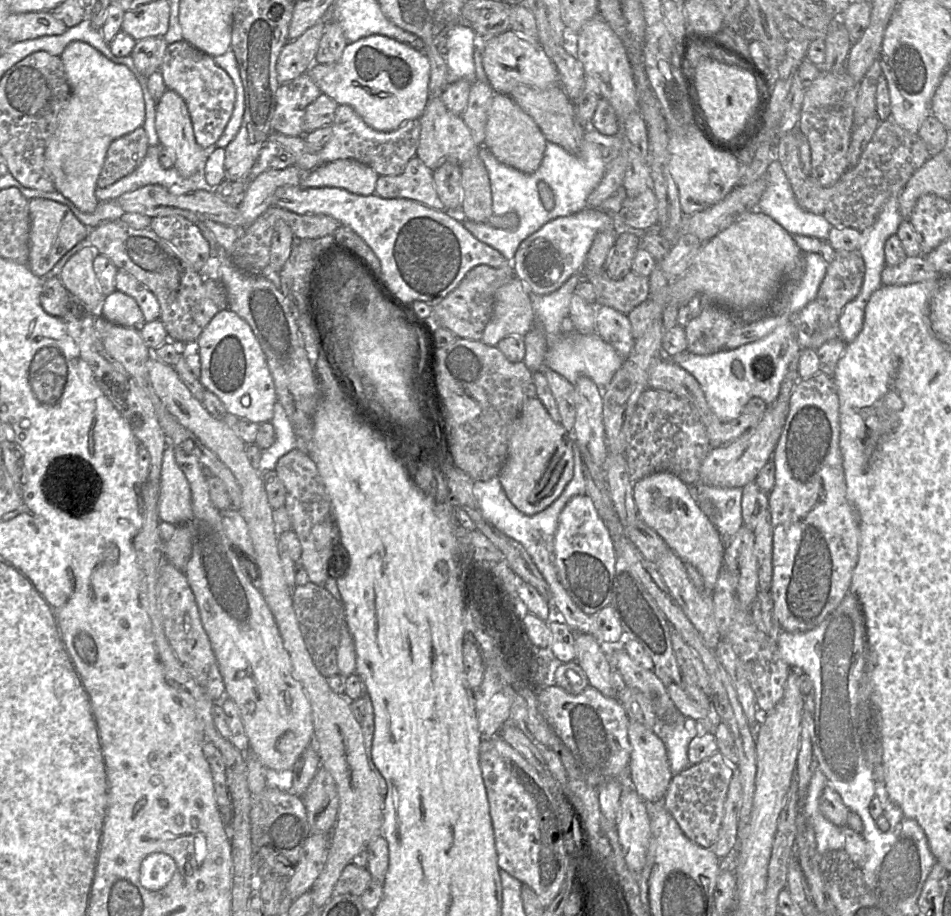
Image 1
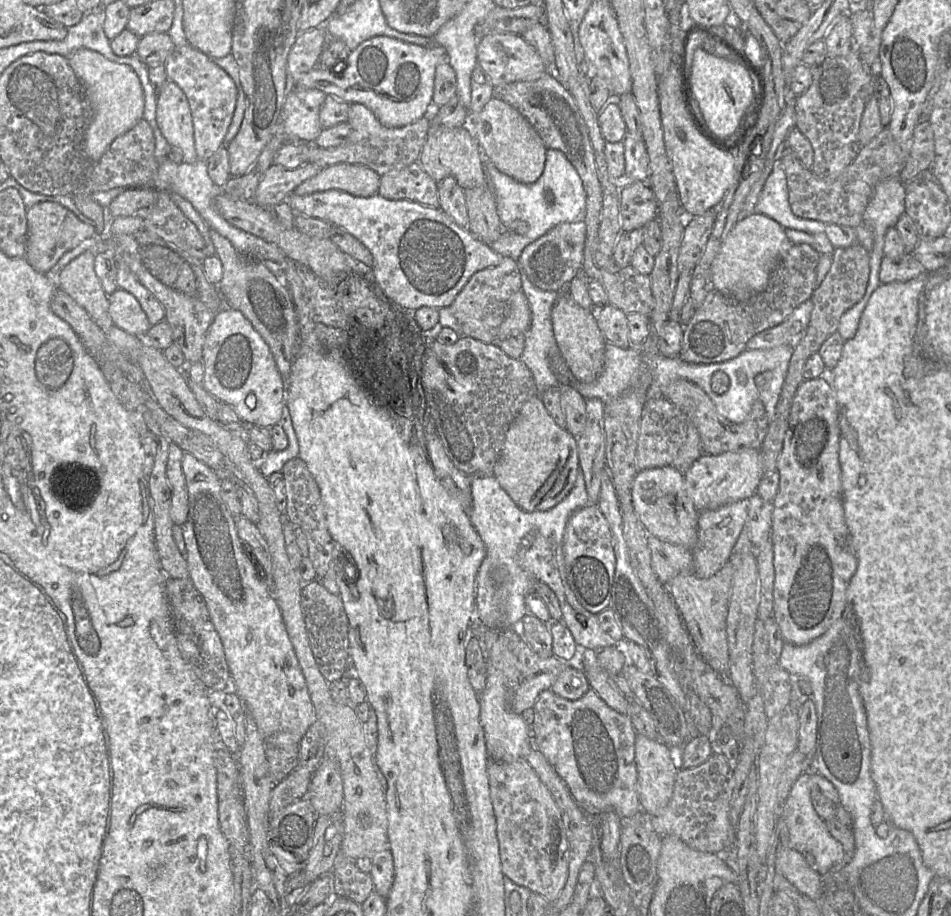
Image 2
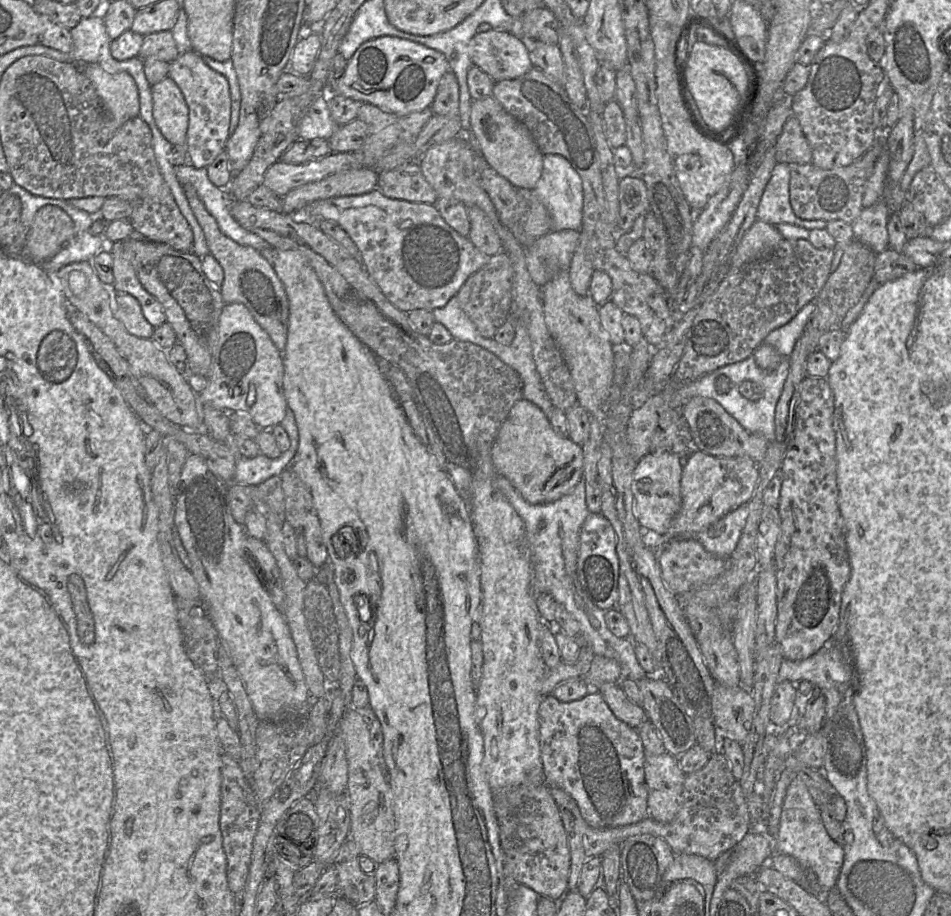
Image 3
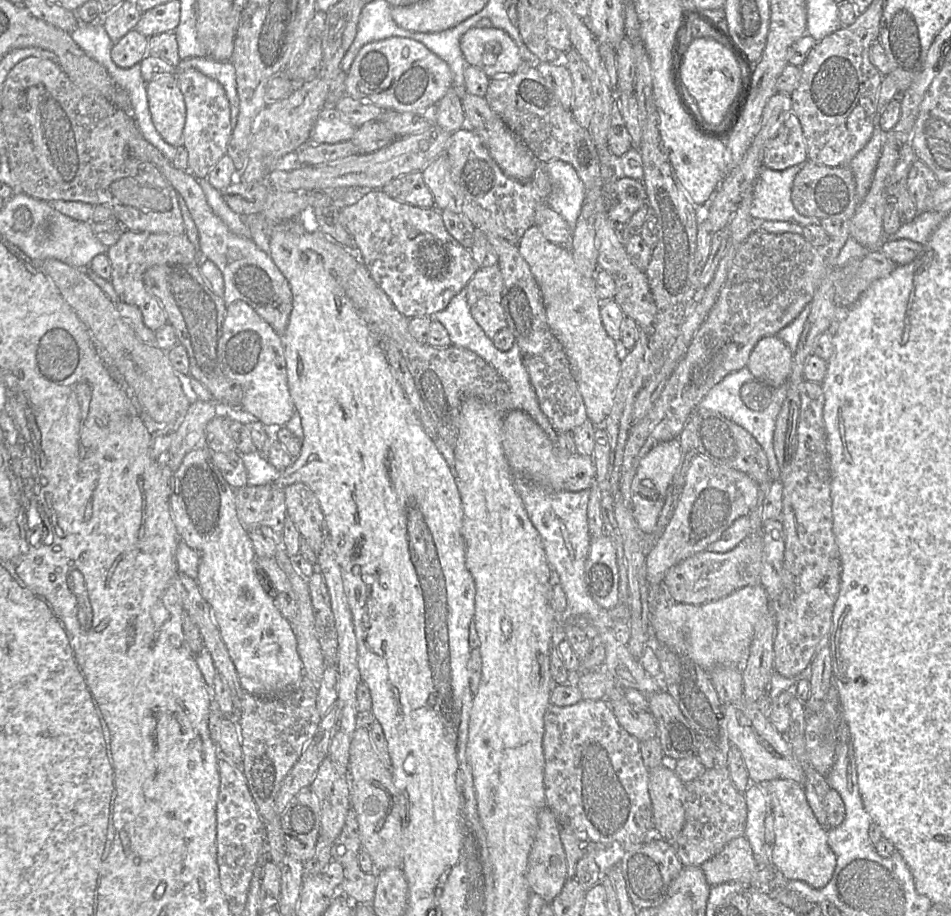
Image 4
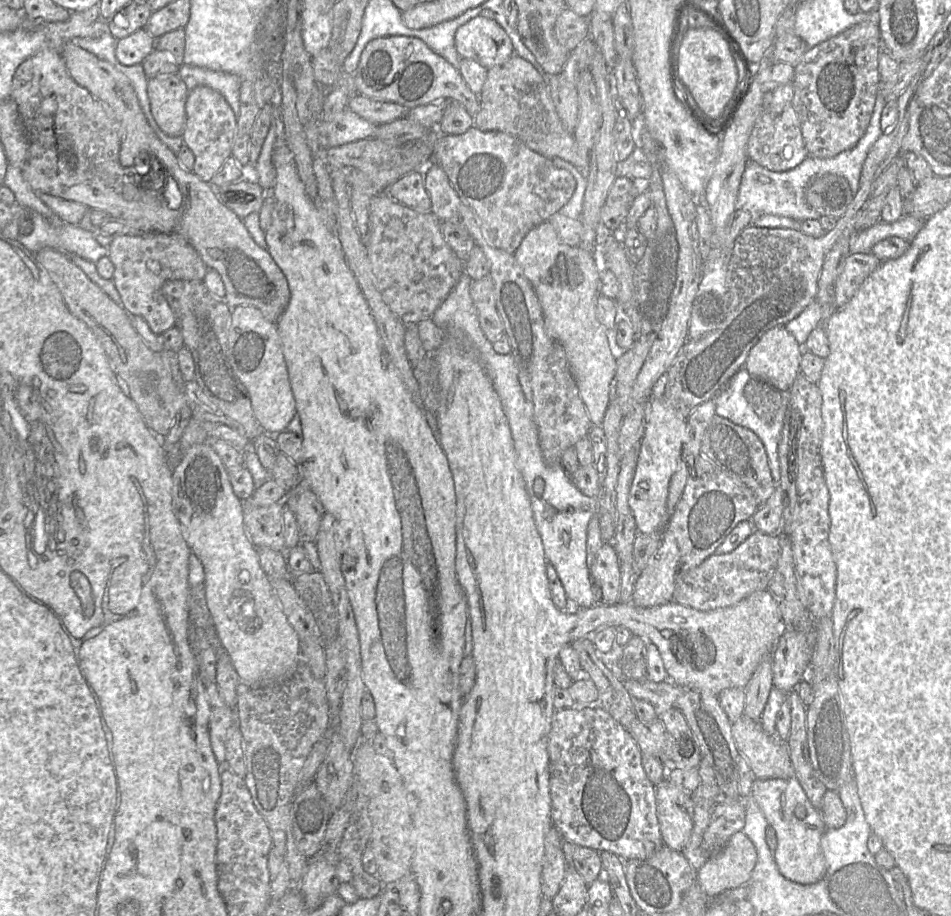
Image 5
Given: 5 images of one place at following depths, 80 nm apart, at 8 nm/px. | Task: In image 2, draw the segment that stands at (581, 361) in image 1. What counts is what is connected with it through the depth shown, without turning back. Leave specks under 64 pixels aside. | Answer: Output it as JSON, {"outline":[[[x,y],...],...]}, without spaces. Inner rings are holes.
{"outline":[[[606,341],[604,368],[599,377],[588,384],[574,380],[572,385],[585,399],[598,398],[603,403],[610,402],[632,385],[640,367],[639,347],[623,349]]]}

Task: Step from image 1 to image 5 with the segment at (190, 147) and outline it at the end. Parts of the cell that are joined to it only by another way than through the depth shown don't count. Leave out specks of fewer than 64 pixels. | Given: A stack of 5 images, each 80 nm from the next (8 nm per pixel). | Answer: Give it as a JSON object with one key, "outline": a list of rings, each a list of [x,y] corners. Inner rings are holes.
{"outline":[[[177,73],[148,79],[147,94],[152,115],[161,130],[169,136],[183,136],[188,93]]]}

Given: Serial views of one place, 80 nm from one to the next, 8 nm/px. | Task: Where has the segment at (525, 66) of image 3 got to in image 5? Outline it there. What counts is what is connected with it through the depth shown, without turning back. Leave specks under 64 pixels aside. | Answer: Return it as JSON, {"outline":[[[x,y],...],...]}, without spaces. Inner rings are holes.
{"outline":[[[481,14],[457,29],[455,47],[461,58],[474,60],[486,69],[501,65],[514,55],[505,30]]]}

